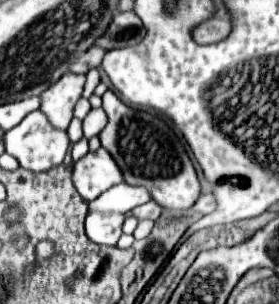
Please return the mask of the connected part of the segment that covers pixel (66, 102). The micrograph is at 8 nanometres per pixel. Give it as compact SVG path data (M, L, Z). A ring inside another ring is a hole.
M68 72L40 96L40 110L46 114L54 128L68 128L72 120L72 108L82 96L84 80L86 78L82 74Z

